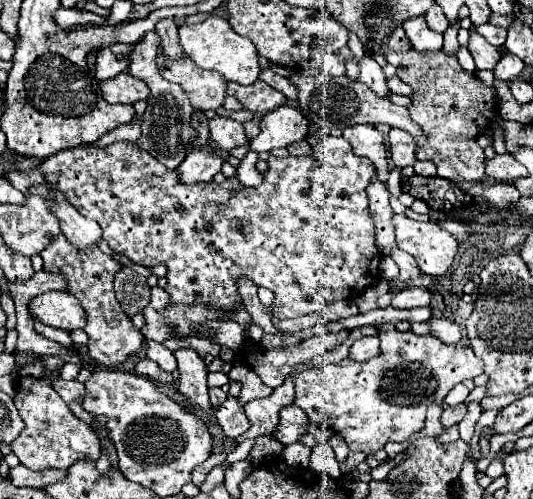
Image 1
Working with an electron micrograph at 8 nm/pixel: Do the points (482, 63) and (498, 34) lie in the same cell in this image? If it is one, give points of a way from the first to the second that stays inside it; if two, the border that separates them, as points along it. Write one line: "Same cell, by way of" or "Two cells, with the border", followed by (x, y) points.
Two cells, with the border (476, 26), (476, 30), (478, 30), (478, 32), (484, 37), (484, 40), (487, 40), (488, 44), (494, 45), (496, 48), (498, 48)

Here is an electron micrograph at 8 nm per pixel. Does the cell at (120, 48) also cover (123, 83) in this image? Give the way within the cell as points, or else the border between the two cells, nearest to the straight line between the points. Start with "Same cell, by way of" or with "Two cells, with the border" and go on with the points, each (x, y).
Two cells, with the border (99, 82), (106, 81), (107, 79), (112, 79), (113, 77), (115, 77), (115, 75), (121, 73), (121, 71), (128, 70)

